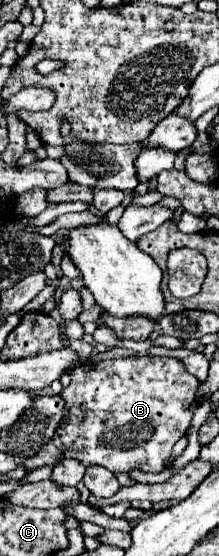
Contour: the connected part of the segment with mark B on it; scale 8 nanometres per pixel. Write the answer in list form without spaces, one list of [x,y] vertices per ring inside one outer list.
[[[141,356],[141,358],[119,358],[119,360],[101,360],[95,364],[83,364],[69,372],[71,384],[63,388],[61,398],[69,406],[69,422],[59,426],[55,438],[41,448],[41,452],[33,458],[25,460],[29,470],[39,468],[43,464],[57,464],[63,458],[77,458],[85,466],[99,464],[111,472],[129,472],[139,468],[143,472],[163,472],[167,462],[171,460],[171,452],[175,442],[187,432],[193,412],[197,408],[197,388],[201,382],[185,370],[185,366],[175,358],[157,358],[157,356]]]

